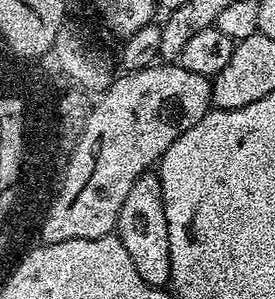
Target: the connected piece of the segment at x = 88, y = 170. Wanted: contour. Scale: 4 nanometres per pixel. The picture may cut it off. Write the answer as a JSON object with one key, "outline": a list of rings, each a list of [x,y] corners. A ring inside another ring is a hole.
{"outline":[[[157,62],[150,68],[117,75],[107,89],[95,97],[82,130],[81,138],[68,162],[63,179],[55,190],[43,224],[38,229],[41,241],[53,244],[74,238],[102,238],[115,229],[122,202],[130,194],[130,186],[148,168],[157,163],[166,150],[190,126],[198,126],[212,108],[212,81],[194,70],[186,70],[179,62]]]}

